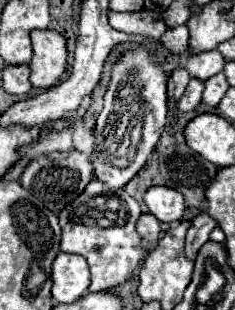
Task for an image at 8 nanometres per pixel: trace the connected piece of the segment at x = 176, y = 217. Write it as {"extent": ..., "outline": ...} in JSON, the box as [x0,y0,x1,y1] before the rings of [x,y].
{"extent":[143,187,183,223],"outline":[[[151,187],[143,195],[149,213],[153,213],[161,223],[181,221],[183,217],[183,195],[171,187]]]}

